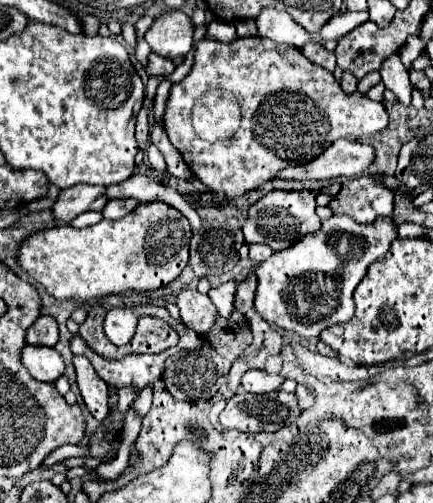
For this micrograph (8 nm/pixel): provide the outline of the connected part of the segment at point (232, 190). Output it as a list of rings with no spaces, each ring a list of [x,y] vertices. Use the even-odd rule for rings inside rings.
[[[203,38],[195,44],[195,54],[193,54],[193,68],[191,72],[181,80],[171,86],[167,104],[165,104],[165,114],[163,114],[163,128],[169,136],[169,142],[181,152],[183,160],[191,168],[191,172],[213,190],[215,196],[223,200],[233,200],[237,196],[243,196],[245,192],[251,192],[265,182],[269,182],[277,170],[287,168],[287,166],[299,166],[305,164],[319,154],[323,154],[335,140],[339,138],[349,138],[357,140],[363,136],[377,134],[387,128],[389,114],[383,106],[383,102],[369,100],[365,94],[343,94],[341,86],[333,78],[331,72],[321,68],[319,64],[313,64],[307,60],[297,48],[277,44],[273,40],[265,38],[237,38],[229,44],[217,42],[211,38]],[[213,88],[225,88],[233,92],[241,106],[241,128],[227,140],[219,142],[209,142],[203,140],[195,134],[191,126],[191,108],[193,102],[207,90]]]

